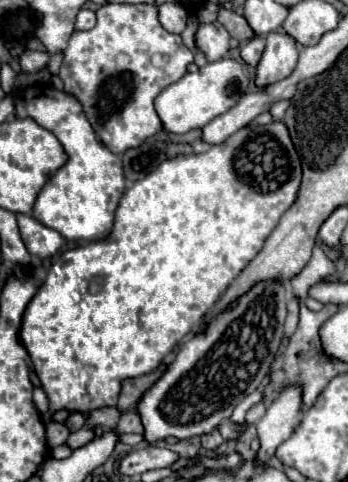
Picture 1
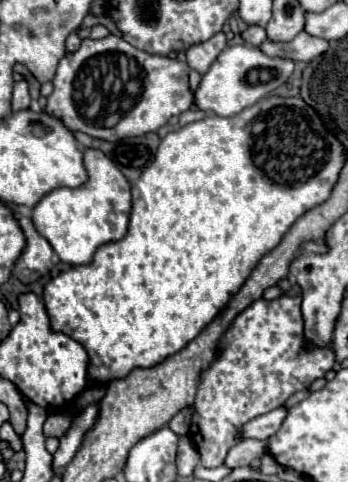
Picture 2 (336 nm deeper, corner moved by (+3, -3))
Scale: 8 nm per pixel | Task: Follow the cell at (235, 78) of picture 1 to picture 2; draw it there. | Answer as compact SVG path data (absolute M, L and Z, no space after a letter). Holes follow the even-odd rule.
M252 45L226 47L212 63L208 73L202 77L200 87L194 93L198 109L216 115L236 115L238 111L244 111L246 107L254 105L258 99L266 97L268 93L284 85L292 75L292 71L294 71L292 59L268 57L266 53L260 51L260 47L252 47Z

